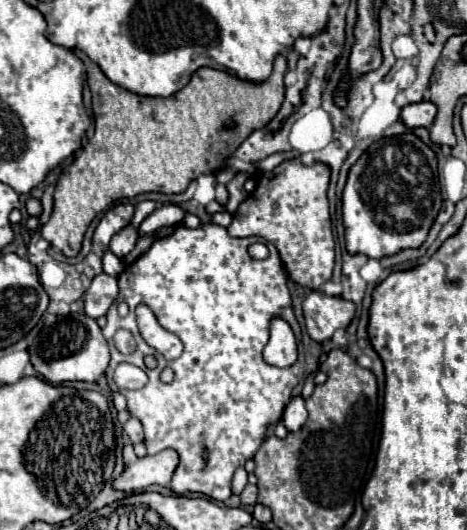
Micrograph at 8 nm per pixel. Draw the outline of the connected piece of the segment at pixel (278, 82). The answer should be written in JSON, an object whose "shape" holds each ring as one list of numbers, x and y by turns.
{"shape":[[278,56,274,60,274,70,270,78,262,84,250,84,236,76,230,76,222,70,202,68,198,70,190,84,178,90,170,98,150,98,136,96,120,86,112,84,102,70,84,58,88,72,88,86,92,92,92,110,96,118,96,134,90,138,74,162,66,166,58,178,54,192,54,212,46,226,42,226,42,238,56,246,64,256,72,258,80,252,86,228,98,212,114,204,116,200,134,198,144,192,162,192,162,194,180,194,186,186,196,180,200,174,210,174,220,168,220,144,242,144,254,130,264,128,278,114,284,100,284,74,286,58]]}

